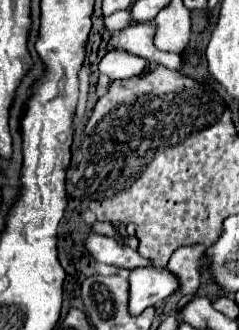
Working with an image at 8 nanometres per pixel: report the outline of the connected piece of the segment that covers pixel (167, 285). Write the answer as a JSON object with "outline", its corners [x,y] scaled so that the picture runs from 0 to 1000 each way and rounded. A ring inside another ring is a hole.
{"outline":[[[565,812],[540,836],[540,939],[590,952],[615,927],[649,927],[749,879],[749,848],[690,812]]]}

